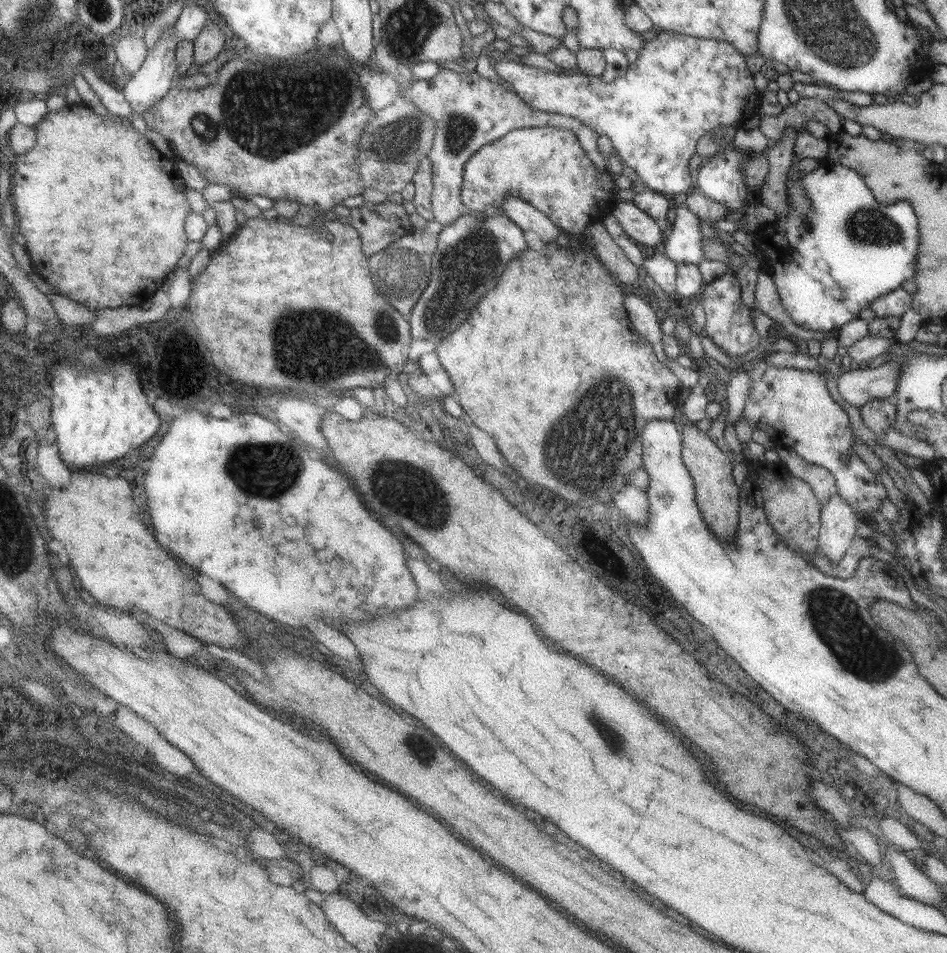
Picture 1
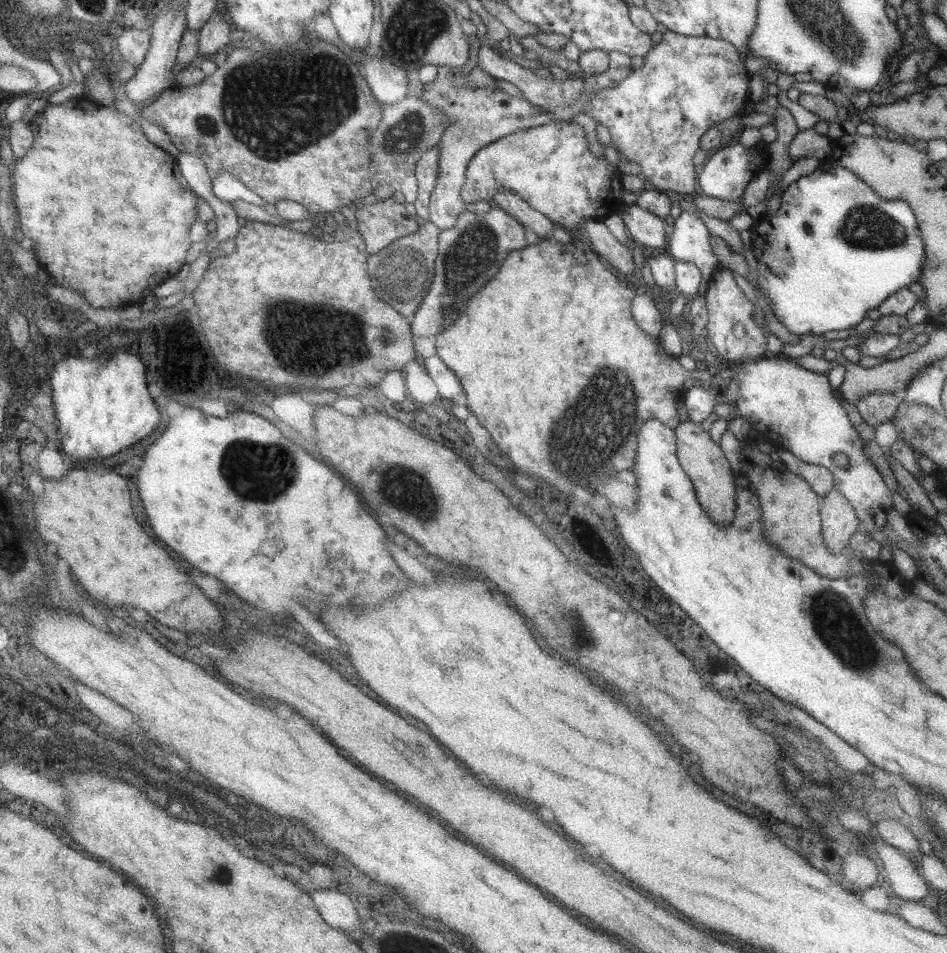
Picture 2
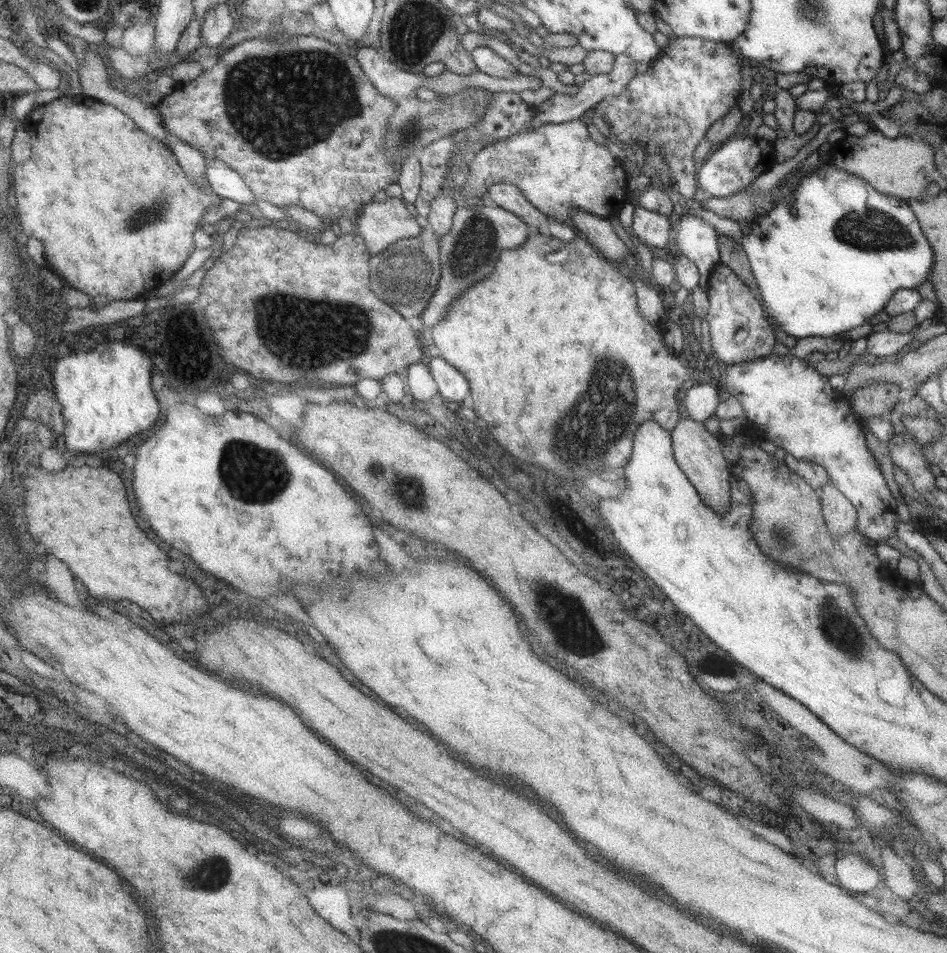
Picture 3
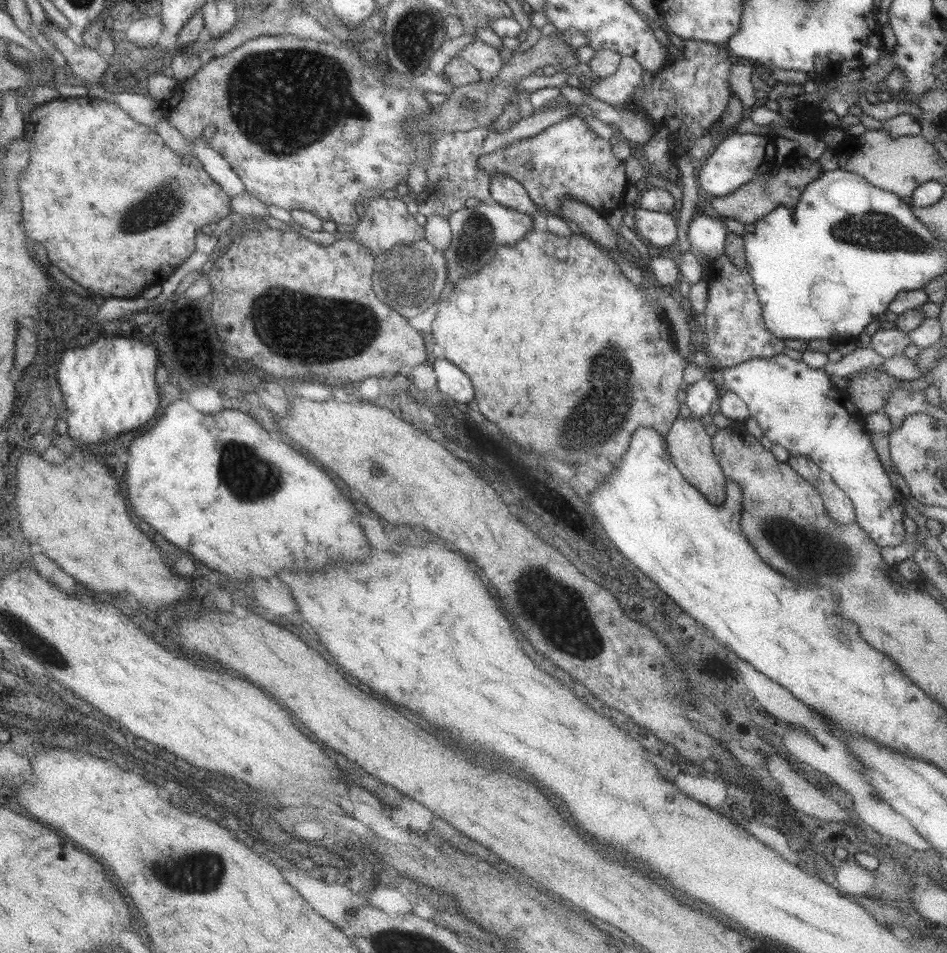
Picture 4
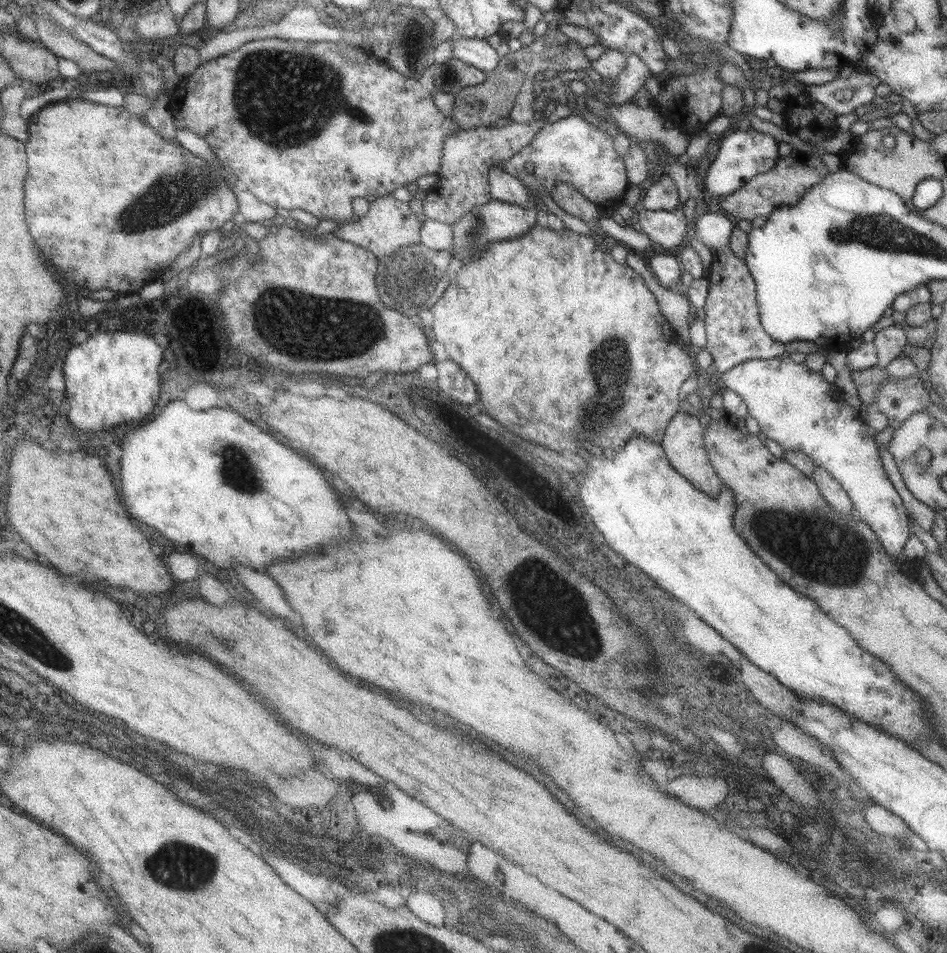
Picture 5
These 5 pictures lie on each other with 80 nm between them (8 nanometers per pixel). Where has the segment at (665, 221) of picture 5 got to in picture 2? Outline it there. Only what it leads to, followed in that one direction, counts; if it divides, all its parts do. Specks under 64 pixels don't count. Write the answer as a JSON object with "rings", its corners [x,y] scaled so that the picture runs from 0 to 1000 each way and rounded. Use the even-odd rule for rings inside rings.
{"rings":[[[658,214],[652,224],[663,241],[663,248],[674,258],[696,260],[702,256],[702,248],[704,249],[704,247],[702,247],[700,229],[696,229],[673,215]]]}

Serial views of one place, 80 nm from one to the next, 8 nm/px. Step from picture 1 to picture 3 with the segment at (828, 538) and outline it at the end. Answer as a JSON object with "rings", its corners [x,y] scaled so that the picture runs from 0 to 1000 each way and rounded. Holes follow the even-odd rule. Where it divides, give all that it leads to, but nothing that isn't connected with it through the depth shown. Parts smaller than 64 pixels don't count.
{"rings":[[[874,504],[864,515],[870,551],[876,562],[890,562],[904,554],[903,532]]]}

